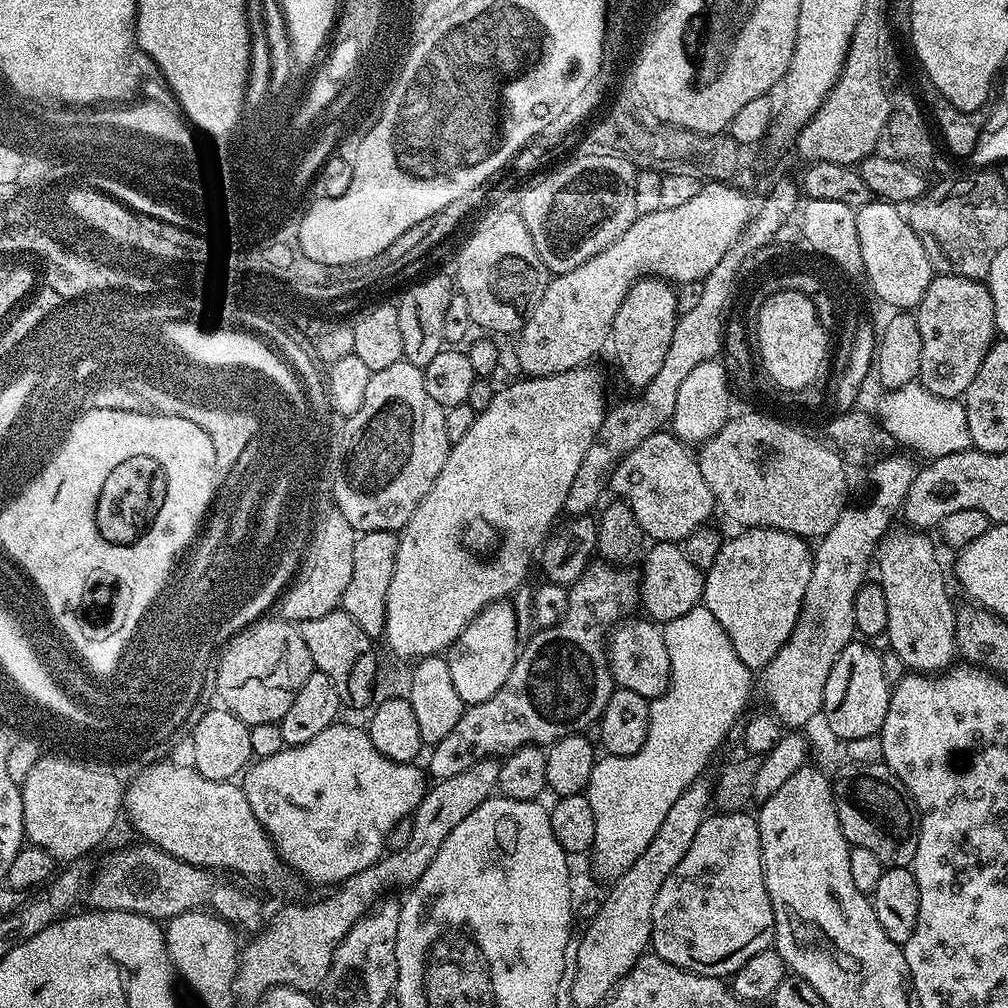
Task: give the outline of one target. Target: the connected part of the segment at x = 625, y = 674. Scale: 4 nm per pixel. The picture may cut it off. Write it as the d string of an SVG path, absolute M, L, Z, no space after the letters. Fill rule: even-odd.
M628 618L613 627L607 641L608 665L612 668L612 679L619 687L634 690L634 694L642 694L649 702L654 701L668 689L670 682L670 654L666 650L666 642L661 625L651 619L636 620Z

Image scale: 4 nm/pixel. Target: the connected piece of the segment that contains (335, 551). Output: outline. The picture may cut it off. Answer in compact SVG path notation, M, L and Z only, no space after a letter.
M339 515L326 521L324 528L316 526L311 529L311 539L300 568L278 600L278 616L281 619L299 626L302 622L310 622L310 618L323 618L343 605L350 574L354 574L354 542L357 535L350 522Z

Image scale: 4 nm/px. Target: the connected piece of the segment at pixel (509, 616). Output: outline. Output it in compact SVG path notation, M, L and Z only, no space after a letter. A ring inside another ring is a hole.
M508 602L486 606L470 621L466 630L462 630L450 652L450 679L464 705L486 702L502 690L502 682L510 678L510 670L514 670L514 662L522 647L521 641L516 641L516 631L516 610Z

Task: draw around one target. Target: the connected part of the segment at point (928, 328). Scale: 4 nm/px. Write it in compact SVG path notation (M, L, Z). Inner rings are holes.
M953 272L935 275L914 315L922 337L919 383L947 400L963 397L997 335L993 296L987 283Z

